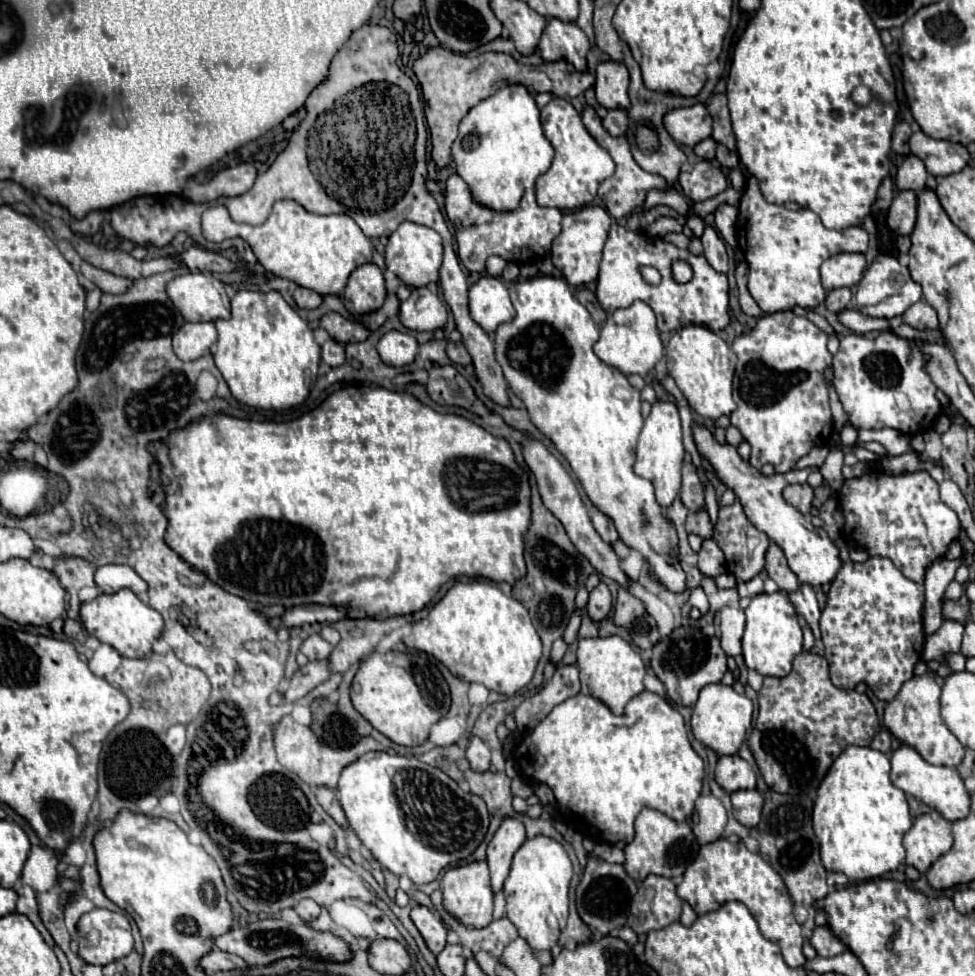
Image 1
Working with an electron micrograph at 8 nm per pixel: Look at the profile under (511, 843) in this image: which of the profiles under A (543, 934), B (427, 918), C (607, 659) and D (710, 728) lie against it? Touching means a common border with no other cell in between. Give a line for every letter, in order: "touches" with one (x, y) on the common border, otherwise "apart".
A: touches (511, 864)
B: apart
C: apart
D: apart

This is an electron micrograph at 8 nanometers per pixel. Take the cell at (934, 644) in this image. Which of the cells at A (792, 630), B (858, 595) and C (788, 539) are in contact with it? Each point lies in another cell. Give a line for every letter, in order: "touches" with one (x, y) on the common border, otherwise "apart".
A: apart
B: touches (923, 646)
C: apart

